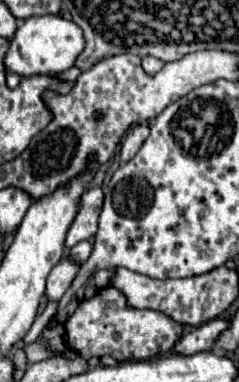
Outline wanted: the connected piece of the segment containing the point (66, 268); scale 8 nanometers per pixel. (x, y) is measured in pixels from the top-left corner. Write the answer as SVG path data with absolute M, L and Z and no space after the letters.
M62 257L60 263L50 271L48 283L46 283L46 295L50 301L62 299L66 289L72 285L74 277L78 275L80 263L74 263L72 257Z

